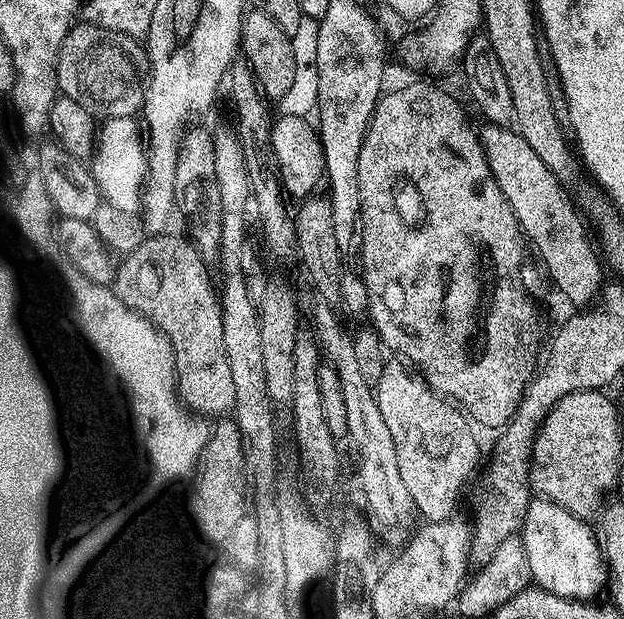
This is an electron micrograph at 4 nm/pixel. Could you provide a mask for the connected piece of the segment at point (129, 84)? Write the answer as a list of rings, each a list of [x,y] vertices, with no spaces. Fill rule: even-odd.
[[[75,22],[58,50],[56,73],[58,74],[59,92],[79,103],[89,115],[93,115],[99,120],[134,117],[141,112],[142,104],[146,98],[148,60],[145,46],[135,36],[101,27],[98,23]]]

